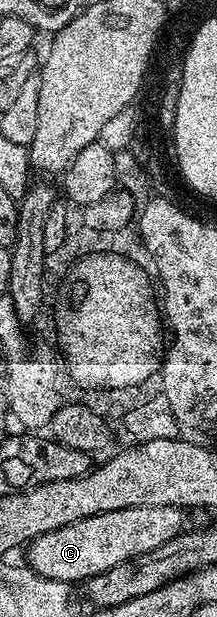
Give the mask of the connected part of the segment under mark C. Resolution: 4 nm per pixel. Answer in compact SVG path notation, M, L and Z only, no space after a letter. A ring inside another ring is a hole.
M174 505L127 507L91 515L84 521L76 521L30 541L27 546L27 565L40 577L52 581L84 583L101 572L110 571L113 567L132 561L145 552L162 547L168 540L175 539L186 528L185 517L186 514Z

